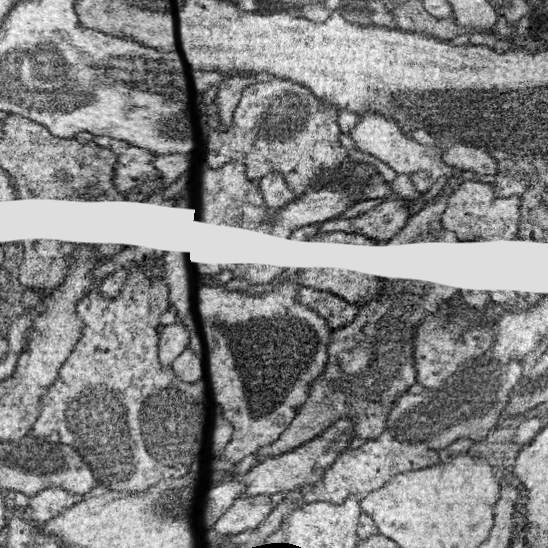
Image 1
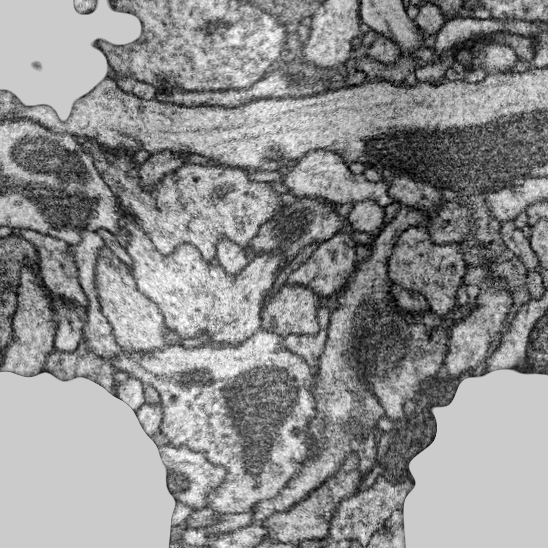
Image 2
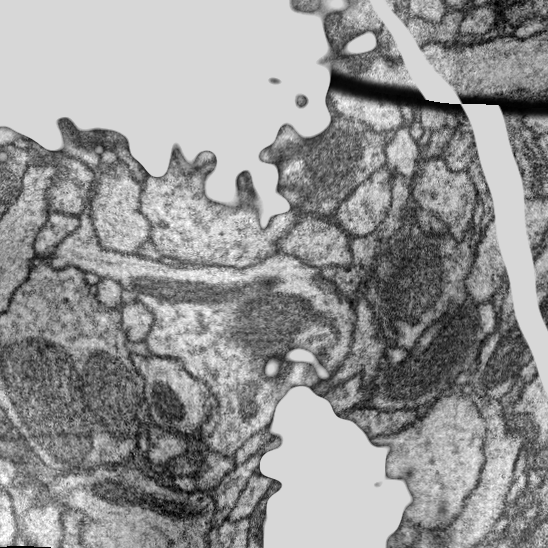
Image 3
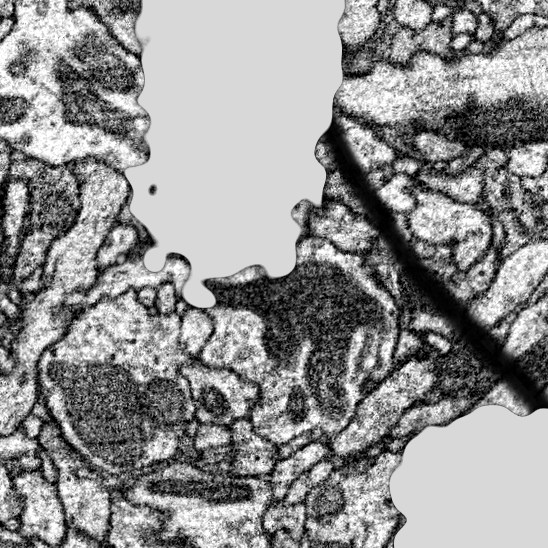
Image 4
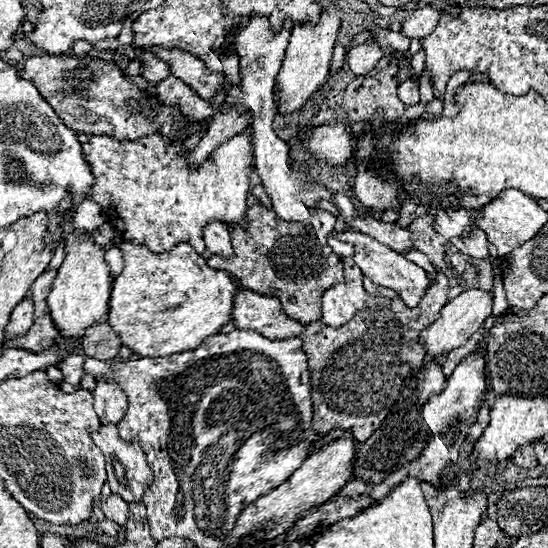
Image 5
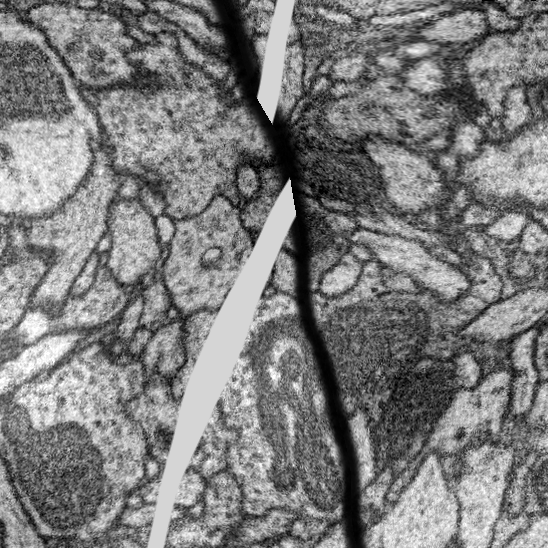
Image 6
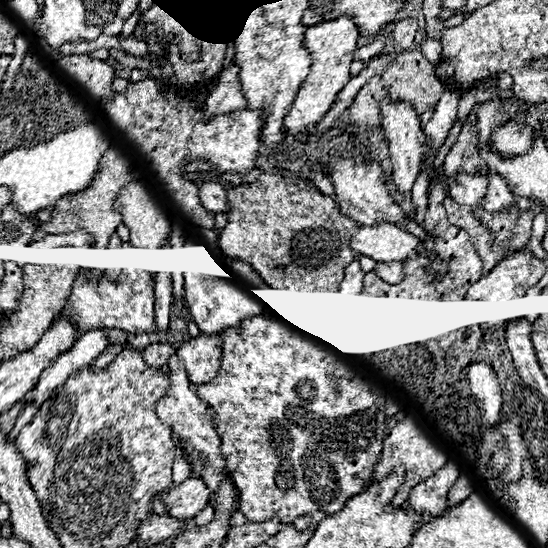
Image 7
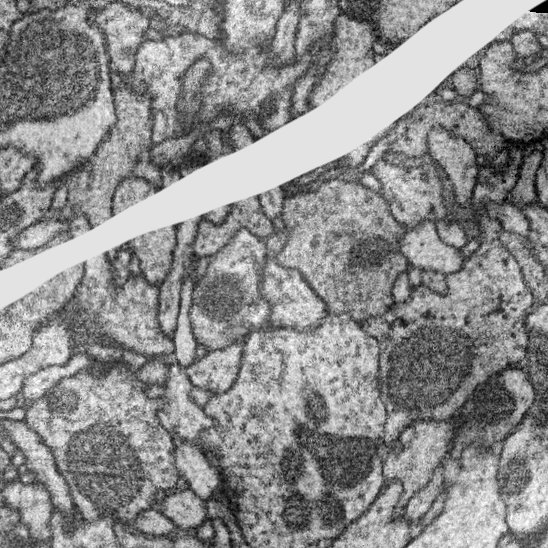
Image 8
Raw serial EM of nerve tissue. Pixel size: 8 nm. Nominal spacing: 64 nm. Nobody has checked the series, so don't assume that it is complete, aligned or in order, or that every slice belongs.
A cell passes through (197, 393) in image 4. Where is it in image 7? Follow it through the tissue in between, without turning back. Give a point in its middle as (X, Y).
(191, 420)

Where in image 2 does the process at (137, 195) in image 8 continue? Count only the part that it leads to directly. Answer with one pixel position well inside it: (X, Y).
(136, 320)

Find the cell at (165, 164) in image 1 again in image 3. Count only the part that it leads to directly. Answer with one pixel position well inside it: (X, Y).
(266, 331)

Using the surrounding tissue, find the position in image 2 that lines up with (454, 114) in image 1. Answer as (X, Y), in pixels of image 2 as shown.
(402, 151)

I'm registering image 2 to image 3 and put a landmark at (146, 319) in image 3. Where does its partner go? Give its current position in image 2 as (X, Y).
(162, 409)

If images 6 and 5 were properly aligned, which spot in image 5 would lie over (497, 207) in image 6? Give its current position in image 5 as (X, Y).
(433, 197)

